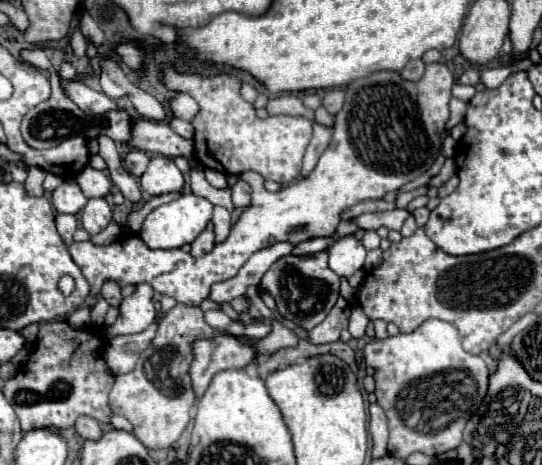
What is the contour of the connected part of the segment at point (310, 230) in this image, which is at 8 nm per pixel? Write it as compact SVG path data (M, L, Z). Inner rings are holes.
M445 63L427 65L423 77L415 83L401 79L395 71L377 71L353 81L347 87L343 109L335 115L333 141L315 169L307 177L275 193L263 187L263 177L259 173L245 171L241 179L253 189L251 205L243 209L229 237L217 243L207 255L193 257L183 249L151 251L135 235L105 247L91 245L89 241L73 241L69 253L89 281L91 295L101 291L105 279L113 279L121 287L149 283L155 291L173 297L177 303L199 305L209 297L213 283L235 277L253 253L281 241L299 245L309 239L331 237L345 209L361 201L383 199L387 191L395 191L423 175L435 163L441 149L439 135L449 119L453 81L455 77Z

